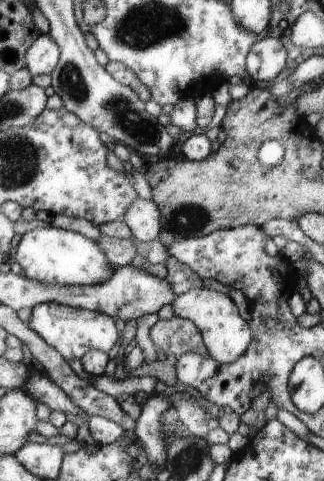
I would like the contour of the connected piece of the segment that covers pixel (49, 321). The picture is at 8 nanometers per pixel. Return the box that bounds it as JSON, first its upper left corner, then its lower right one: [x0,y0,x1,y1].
[28,302,120,361]

